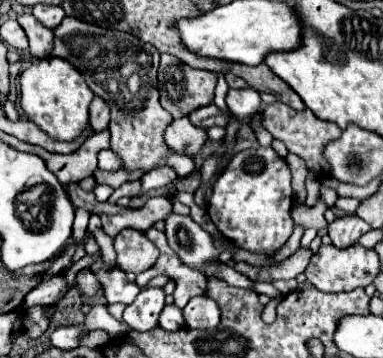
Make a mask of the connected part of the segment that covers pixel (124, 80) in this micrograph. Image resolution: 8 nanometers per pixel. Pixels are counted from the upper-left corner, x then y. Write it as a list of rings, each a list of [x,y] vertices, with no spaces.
[[[64,17],[64,21],[54,29],[56,49],[54,57],[66,59],[72,63],[86,79],[88,87],[94,95],[102,97],[110,107],[110,149],[122,161],[126,171],[144,171],[158,167],[172,167],[178,175],[188,175],[194,165],[190,157],[174,153],[164,143],[164,131],[172,123],[172,115],[162,109],[158,101],[156,89],[156,71],[160,53],[136,39],[132,33],[102,29],[72,17]]]

